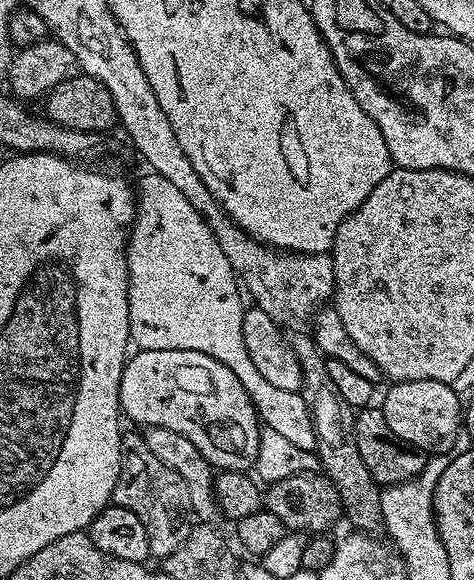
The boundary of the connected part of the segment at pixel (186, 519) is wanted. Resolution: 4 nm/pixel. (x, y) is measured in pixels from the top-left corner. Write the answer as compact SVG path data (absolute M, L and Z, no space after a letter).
M125 432L122 437L122 452L120 455L120 470L116 486L112 492L111 504L126 507L126 511L134 511L138 519L142 519L142 527L146 527L146 535L150 539L150 554L153 558L163 559L178 551L182 543L188 540L194 528L194 516L190 503L189 491L178 472L166 467L146 445L139 432Z

